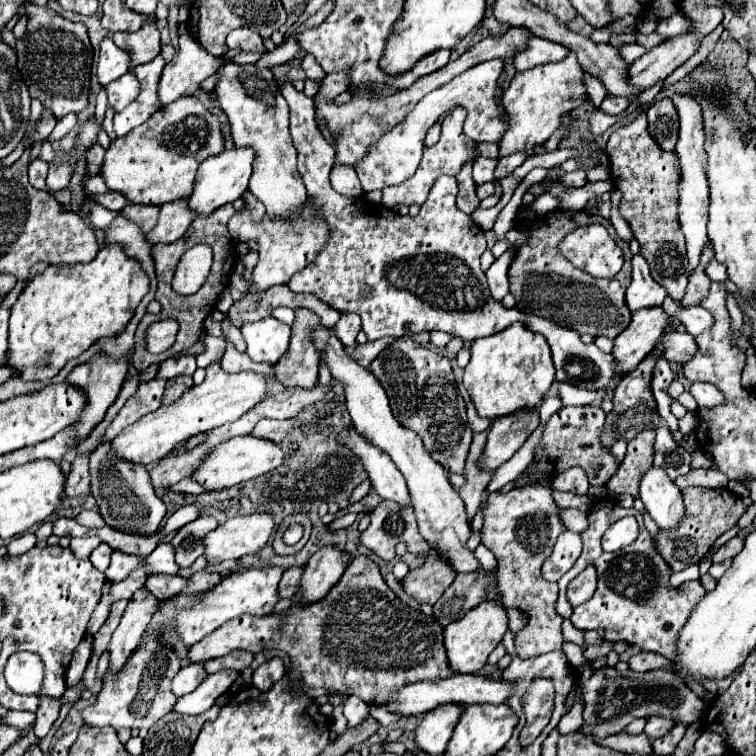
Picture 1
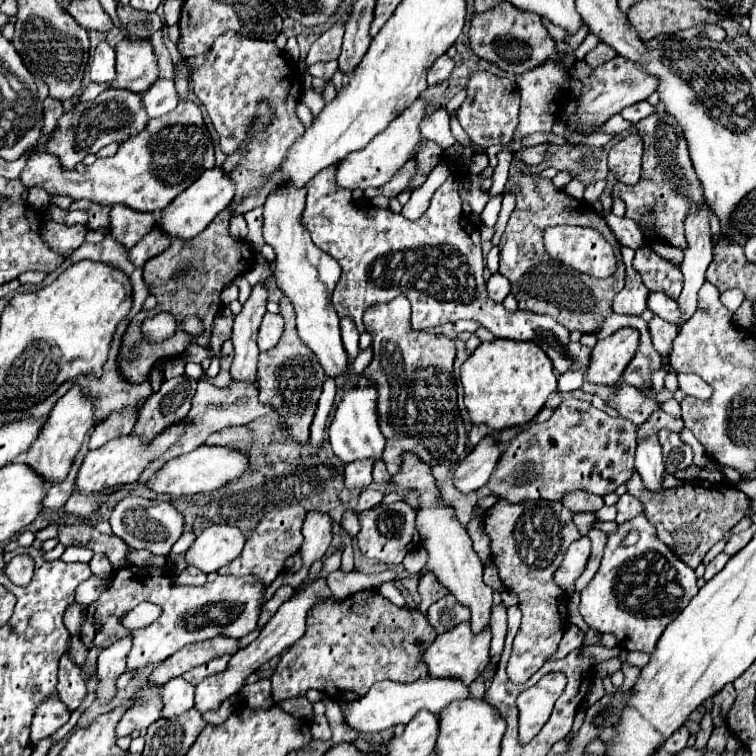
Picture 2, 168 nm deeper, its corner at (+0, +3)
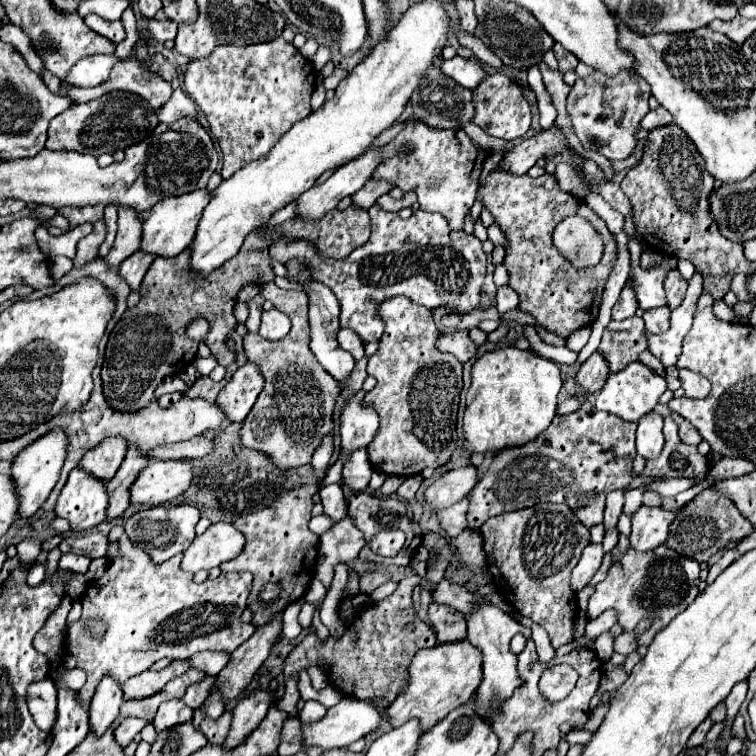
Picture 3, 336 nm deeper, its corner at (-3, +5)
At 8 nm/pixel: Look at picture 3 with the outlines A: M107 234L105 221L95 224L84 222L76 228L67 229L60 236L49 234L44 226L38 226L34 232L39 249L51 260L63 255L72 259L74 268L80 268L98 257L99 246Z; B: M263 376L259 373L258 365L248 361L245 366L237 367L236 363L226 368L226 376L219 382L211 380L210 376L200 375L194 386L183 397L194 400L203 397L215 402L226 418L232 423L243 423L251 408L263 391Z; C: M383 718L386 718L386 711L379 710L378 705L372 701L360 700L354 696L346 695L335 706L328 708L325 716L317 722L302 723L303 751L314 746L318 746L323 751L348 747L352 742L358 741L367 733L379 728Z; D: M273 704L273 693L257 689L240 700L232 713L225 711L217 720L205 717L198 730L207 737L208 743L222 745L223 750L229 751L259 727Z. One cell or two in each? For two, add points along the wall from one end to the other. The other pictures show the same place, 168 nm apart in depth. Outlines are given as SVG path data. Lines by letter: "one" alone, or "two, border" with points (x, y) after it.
A: two, border (93, 224), (88, 234), (76, 244), (72, 258)
B: two, border (238, 367), (219, 390), (215, 401)
C: one
D: two, border (232, 713), (230, 726), (222, 744)

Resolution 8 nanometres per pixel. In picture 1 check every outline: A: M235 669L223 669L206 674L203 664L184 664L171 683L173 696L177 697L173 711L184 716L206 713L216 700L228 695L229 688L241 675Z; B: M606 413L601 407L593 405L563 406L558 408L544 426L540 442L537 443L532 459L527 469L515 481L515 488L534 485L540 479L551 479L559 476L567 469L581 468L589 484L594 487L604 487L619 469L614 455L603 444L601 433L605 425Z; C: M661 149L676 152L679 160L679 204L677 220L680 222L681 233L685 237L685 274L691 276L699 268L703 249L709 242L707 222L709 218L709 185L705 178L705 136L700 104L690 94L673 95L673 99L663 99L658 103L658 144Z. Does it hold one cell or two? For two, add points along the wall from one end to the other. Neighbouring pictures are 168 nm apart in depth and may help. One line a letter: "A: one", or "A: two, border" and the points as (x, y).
A: two, border (207, 674), (195, 689), (178, 699)
B: one
C: two, border (671, 100), (678, 115), (678, 137), (674, 146), (675, 151)

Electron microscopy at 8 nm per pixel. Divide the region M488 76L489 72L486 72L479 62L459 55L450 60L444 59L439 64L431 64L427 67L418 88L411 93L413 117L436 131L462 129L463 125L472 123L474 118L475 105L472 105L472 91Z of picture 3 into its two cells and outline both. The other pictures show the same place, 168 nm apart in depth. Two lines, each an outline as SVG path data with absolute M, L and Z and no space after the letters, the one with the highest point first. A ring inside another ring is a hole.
M459 55L450 60L444 59L439 65L443 73L469 91L474 91L482 84L482 80L490 76L479 62Z
M437 63L427 67L418 88L411 93L410 104L413 106L413 117L436 131L462 129L463 125L472 123L474 118L475 105L472 105L472 91L449 78Z

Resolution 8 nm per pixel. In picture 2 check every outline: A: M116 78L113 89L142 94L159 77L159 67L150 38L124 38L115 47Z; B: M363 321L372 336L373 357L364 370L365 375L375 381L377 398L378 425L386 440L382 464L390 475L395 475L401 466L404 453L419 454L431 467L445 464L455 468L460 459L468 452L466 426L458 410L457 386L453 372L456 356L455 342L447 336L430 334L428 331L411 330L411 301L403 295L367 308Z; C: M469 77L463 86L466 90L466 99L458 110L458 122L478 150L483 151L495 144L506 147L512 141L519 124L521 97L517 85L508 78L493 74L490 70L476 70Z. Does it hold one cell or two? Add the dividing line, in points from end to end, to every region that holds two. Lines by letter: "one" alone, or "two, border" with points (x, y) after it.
A: one
B: one
C: one

